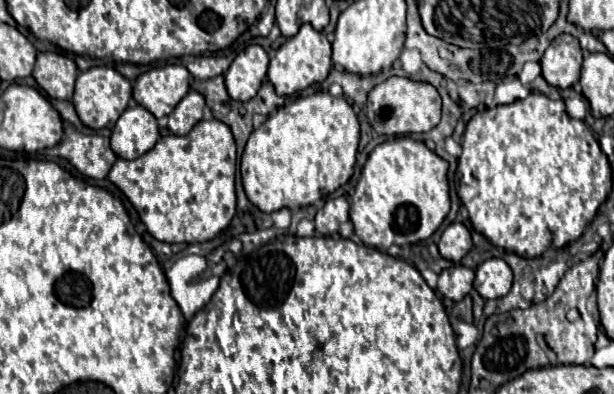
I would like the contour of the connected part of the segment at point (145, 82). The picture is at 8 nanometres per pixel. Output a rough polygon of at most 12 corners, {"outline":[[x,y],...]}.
{"outline":[[184,65],[142,73],[134,99],[156,119],[190,91]]}

